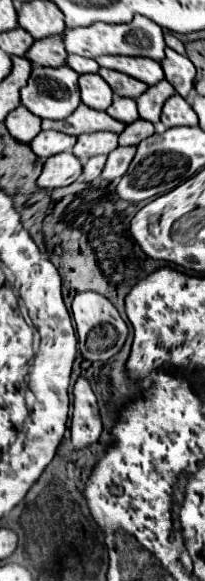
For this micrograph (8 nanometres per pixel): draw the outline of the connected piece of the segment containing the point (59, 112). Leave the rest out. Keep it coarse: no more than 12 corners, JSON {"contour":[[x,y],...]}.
{"contour":[[67,65],[33,67],[21,103],[41,119],[65,119],[81,103]]}

